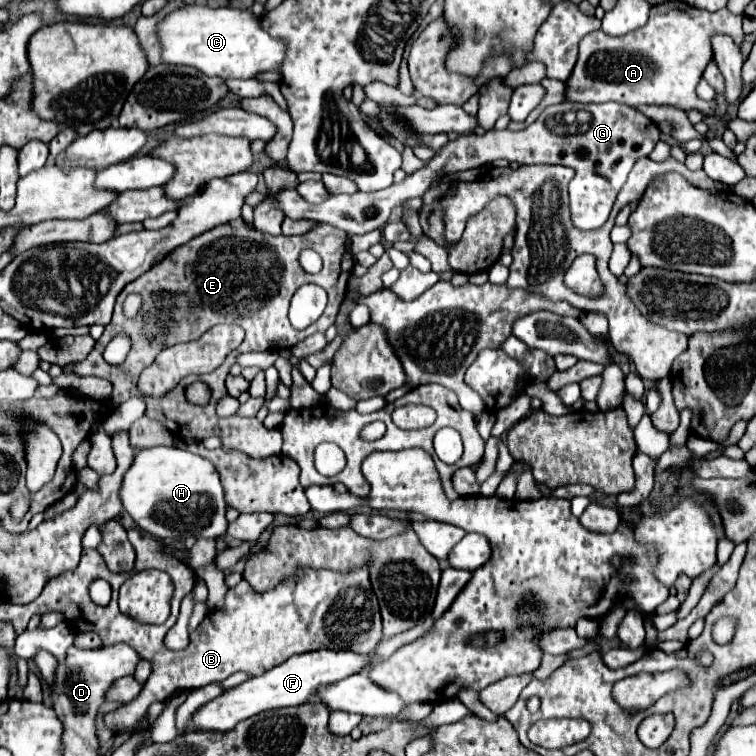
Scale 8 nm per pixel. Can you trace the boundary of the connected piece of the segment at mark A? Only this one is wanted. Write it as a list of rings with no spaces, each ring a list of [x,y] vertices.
[[[665,1],[651,7],[651,17],[645,27],[635,29],[621,37],[609,37],[603,31],[593,31],[591,35],[585,35],[579,43],[579,59],[575,63],[575,69],[571,73],[571,79],[567,79],[567,101],[573,103],[605,103],[605,101],[619,101],[629,107],[639,105],[673,105],[683,111],[699,109],[705,117],[715,117],[717,103],[707,103],[697,97],[695,89],[697,83],[707,67],[707,63],[713,59],[711,49],[711,35],[713,33],[725,33],[735,39],[737,45],[743,41],[743,29],[741,29],[741,17],[731,15],[727,9],[709,13],[703,9],[695,9],[687,5],[685,1]]]

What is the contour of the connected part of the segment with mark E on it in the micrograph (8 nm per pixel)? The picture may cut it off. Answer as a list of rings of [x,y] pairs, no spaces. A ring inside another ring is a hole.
[[[235,219],[231,223],[219,225],[195,239],[191,239],[187,245],[181,245],[163,259],[161,265],[151,267],[147,273],[143,273],[137,281],[131,281],[121,293],[115,303],[115,313],[111,323],[105,327],[101,339],[95,343],[93,351],[77,365],[65,367],[65,373],[75,375],[97,375],[105,377],[113,383],[113,397],[111,401],[125,401],[131,395],[139,395],[139,371],[153,363],[155,355],[163,351],[169,345],[189,341],[185,319],[185,305],[195,305],[201,319],[215,319],[215,323],[237,323],[245,331],[245,339],[239,345],[237,353],[245,351],[267,351],[267,349],[291,349],[305,337],[325,331],[331,323],[335,323],[335,317],[339,313],[339,307],[347,293],[347,281],[353,271],[353,257],[347,253],[347,233],[339,231],[331,225],[321,225],[305,235],[279,235],[271,237],[265,233],[259,233],[255,229],[243,227],[243,219]],[[303,249],[313,249],[323,259],[323,269],[317,275],[309,275],[299,265],[299,255]],[[305,283],[315,283],[323,287],[329,295],[327,309],[319,317],[317,323],[311,327],[297,331],[291,327],[287,311],[293,293],[297,287]],[[127,293],[139,293],[143,295],[143,309],[137,319],[125,319],[123,315],[123,301]],[[183,297],[183,299],[173,299]],[[233,301],[241,303],[249,301],[247,309],[241,307],[239,315],[233,317]],[[125,331],[133,341],[133,351],[129,353],[127,361],[119,367],[103,363],[103,349],[105,345],[119,333]]]

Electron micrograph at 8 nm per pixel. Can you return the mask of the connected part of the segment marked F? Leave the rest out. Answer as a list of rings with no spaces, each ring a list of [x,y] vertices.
[[[317,649],[289,657],[285,663],[263,673],[261,677],[251,677],[235,689],[223,691],[219,697],[203,705],[187,725],[187,731],[231,731],[239,721],[253,717],[261,711],[279,709],[279,707],[297,707],[311,701],[311,695],[325,683],[337,683],[355,673],[367,671],[375,663],[373,655],[361,655],[355,651],[335,651],[335,649]]]

